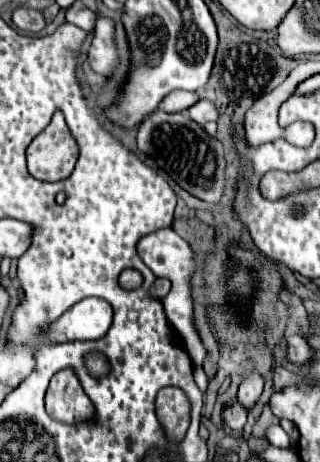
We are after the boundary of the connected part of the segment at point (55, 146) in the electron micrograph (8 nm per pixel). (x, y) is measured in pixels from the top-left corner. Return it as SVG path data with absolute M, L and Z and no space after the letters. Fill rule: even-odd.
M62 112L54 114L54 120L40 132L28 146L28 170L38 180L62 180L72 174L78 160L78 144L70 134Z

